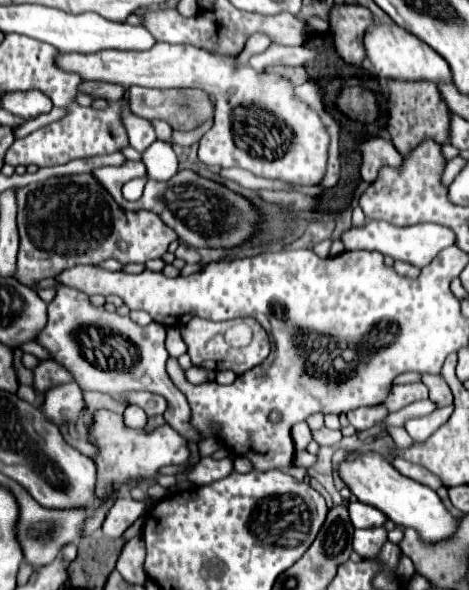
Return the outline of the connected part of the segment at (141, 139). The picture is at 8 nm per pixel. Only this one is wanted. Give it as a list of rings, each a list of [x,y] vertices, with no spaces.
[[[125,91],[125,97],[121,99],[121,119],[125,119],[125,129],[127,129],[127,137],[129,137],[129,145],[133,149],[137,149],[139,153],[143,153],[157,137],[155,137],[155,131],[153,127],[149,125],[149,121],[137,117],[131,113],[129,109],[129,97],[127,97],[127,91]]]

